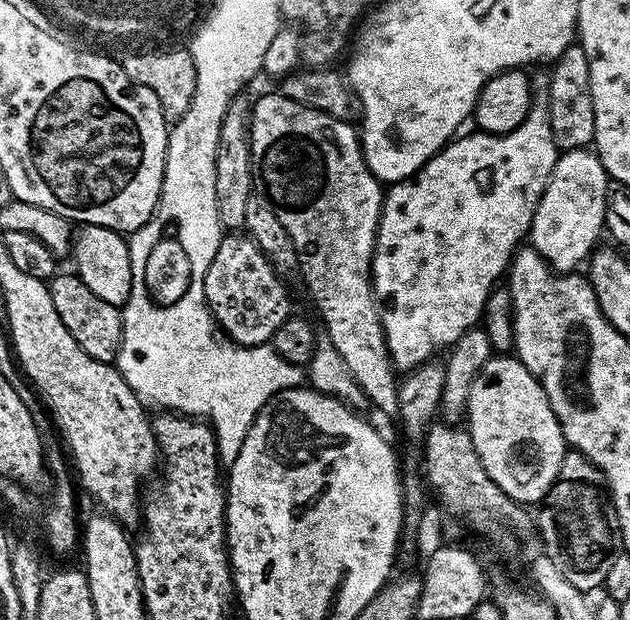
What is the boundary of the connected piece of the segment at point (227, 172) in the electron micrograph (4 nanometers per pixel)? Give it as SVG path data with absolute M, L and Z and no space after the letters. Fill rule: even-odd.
M236 96L221 120L217 152L215 153L215 179L213 192L217 192L217 216L219 225L227 232L239 232L245 227L245 207L253 192L251 172L251 108L252 99Z

